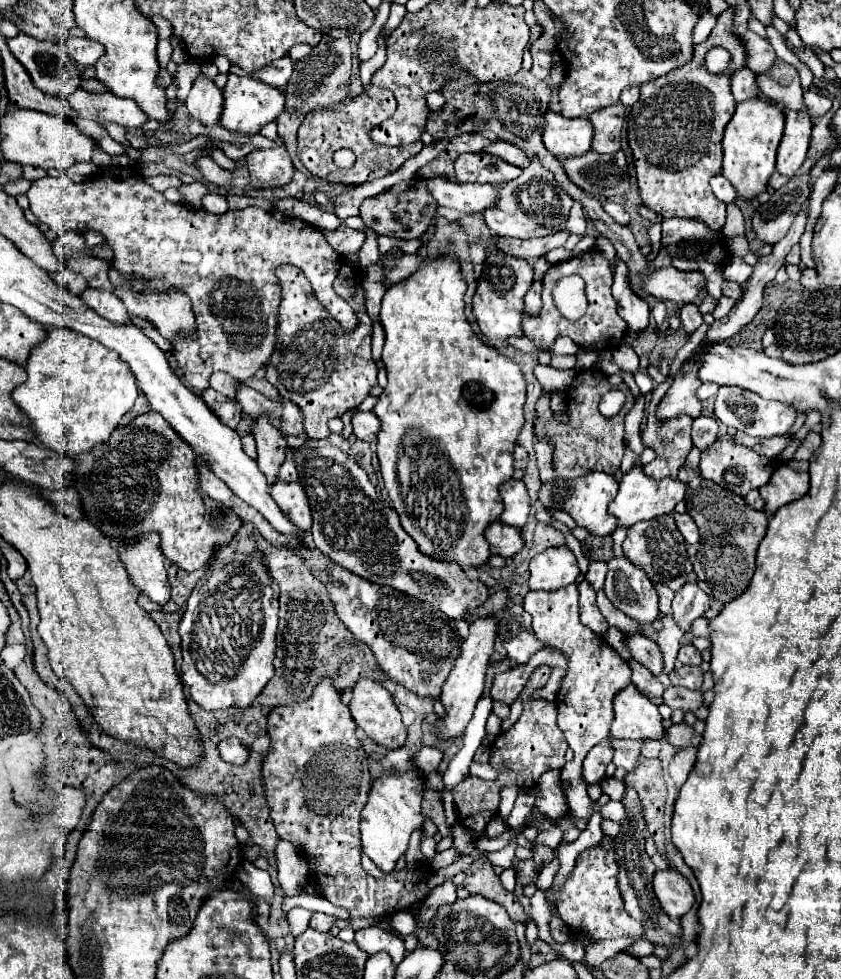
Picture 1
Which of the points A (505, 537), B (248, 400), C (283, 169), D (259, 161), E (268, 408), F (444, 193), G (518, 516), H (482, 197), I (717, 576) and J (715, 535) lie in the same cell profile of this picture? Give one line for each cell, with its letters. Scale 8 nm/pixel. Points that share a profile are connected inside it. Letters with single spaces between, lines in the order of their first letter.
A
B E
C D
F H
G
I J

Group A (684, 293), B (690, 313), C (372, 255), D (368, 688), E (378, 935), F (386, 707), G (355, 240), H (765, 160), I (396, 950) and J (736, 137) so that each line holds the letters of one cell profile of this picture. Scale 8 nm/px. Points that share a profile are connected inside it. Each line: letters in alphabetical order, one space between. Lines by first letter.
A
B
C
D F
E I
G
H J

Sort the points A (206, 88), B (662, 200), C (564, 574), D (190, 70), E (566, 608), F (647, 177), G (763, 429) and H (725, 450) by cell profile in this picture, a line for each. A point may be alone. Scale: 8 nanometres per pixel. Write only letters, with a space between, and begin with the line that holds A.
A
B F
C
D
E
G
H

